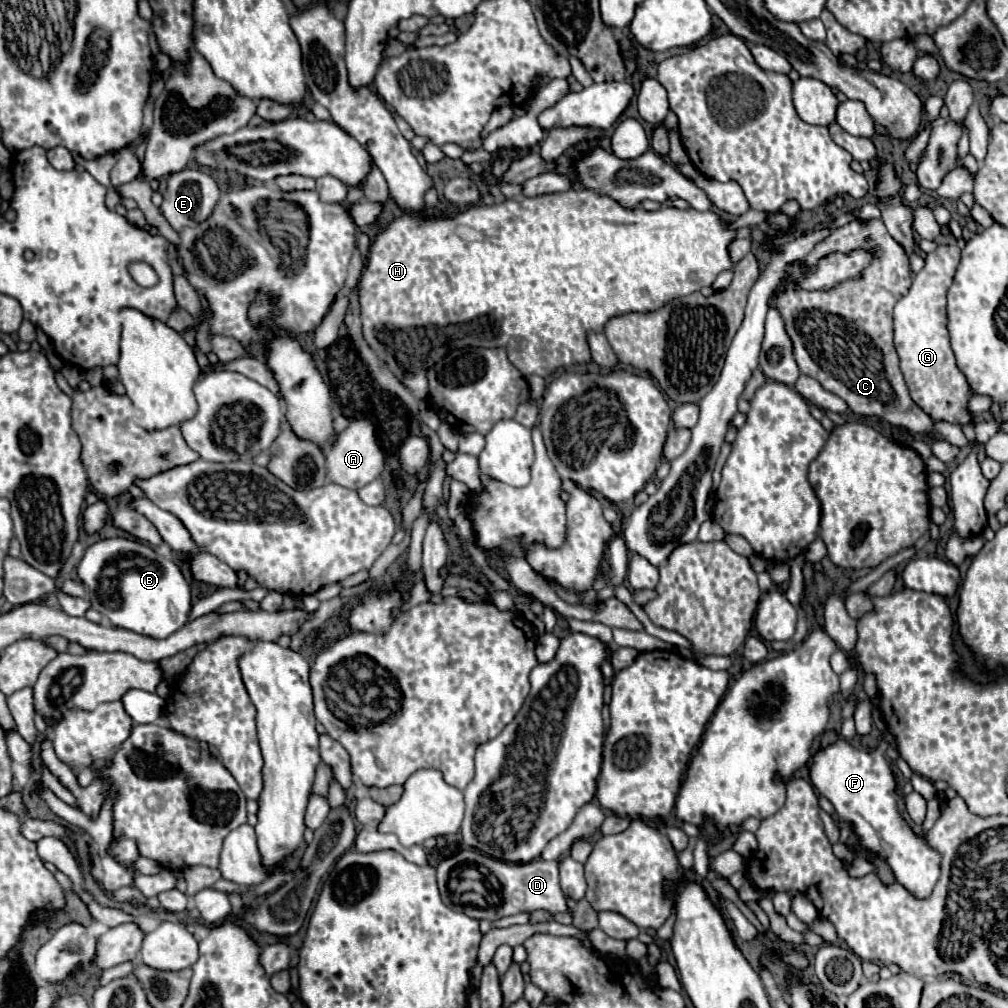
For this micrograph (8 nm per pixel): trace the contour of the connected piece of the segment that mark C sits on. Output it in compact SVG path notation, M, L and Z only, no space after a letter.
M855 220L855 222L849 222L841 228L837 228L825 240L821 240L801 260L801 266L815 268L821 262L821 258L825 258L827 254L833 254L833 252L849 254L855 250L863 250L863 252L873 254L869 266L861 270L859 278L841 282L839 286L833 286L831 290L801 290L801 288L797 288L795 282L783 280L775 290L771 306L775 310L779 310L783 322L785 322L785 330L793 342L795 362L803 374L815 378L827 392L843 398L855 414L883 418L889 424L905 428L913 434L915 432L931 432L933 420L919 406L915 406L915 402L911 400L905 380L903 380L903 374L901 374L901 368L899 368L899 356L893 346L893 318L891 318L893 306L901 296L907 294L907 290L911 286L909 256L903 250L903 246L899 246L899 242L895 242L891 238L891 234L887 234L887 228L883 226L881 220L869 220L869 222Z

